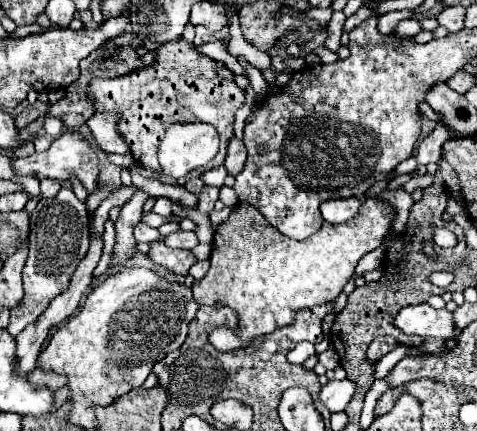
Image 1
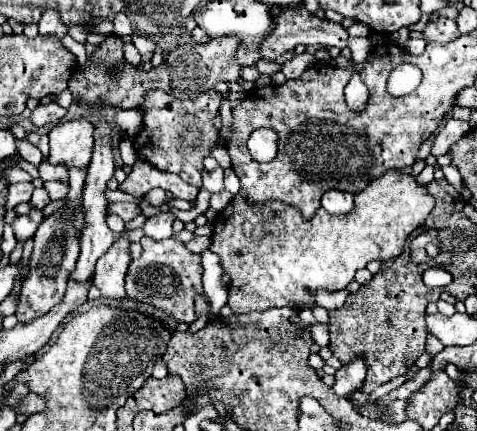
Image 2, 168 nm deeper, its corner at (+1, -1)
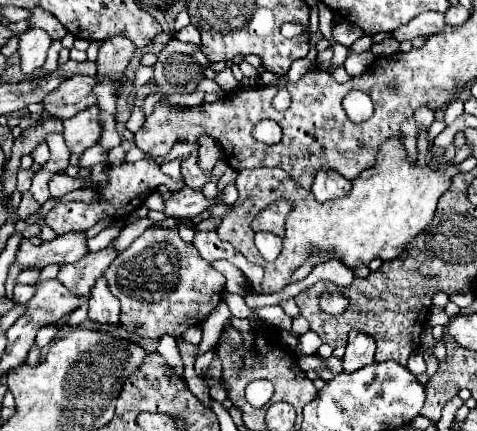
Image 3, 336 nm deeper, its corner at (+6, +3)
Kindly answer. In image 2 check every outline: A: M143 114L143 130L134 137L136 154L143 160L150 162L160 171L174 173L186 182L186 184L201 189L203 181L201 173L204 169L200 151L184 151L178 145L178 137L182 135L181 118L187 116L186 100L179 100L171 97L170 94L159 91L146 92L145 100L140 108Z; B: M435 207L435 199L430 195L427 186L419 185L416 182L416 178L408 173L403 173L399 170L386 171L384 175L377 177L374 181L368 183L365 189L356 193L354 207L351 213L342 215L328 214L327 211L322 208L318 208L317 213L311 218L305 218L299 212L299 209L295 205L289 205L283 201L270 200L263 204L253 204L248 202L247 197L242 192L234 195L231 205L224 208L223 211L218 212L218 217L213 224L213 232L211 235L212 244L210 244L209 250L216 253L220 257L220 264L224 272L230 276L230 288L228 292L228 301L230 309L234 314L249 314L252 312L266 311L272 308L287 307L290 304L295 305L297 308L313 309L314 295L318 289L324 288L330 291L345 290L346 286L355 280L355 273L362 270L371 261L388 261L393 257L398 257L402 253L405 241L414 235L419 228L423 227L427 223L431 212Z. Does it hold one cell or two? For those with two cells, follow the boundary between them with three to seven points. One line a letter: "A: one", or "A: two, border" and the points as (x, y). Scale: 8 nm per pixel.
A: one
B: one

